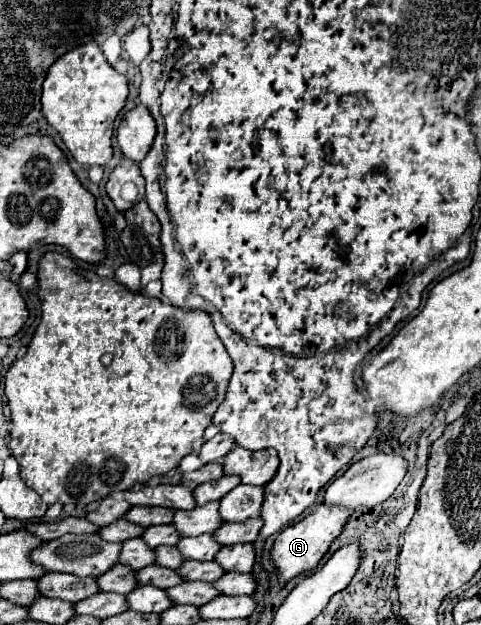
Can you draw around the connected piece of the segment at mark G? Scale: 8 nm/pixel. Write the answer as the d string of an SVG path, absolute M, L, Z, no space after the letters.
M317 505L311 515L305 519L297 521L295 525L287 527L281 531L281 535L275 539L273 549L271 549L271 561L275 565L277 577L281 585L287 585L291 579L299 577L305 571L311 571L319 565L321 557L327 553L331 541L341 533L345 521L349 519L349 511L343 511L341 507L327 507L327 505Z

